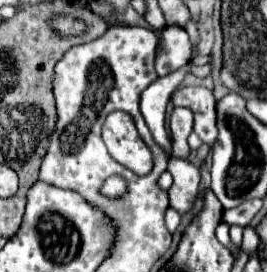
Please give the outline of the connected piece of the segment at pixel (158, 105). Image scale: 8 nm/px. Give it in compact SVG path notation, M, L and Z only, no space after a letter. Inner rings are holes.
M191 63L185 65L181 70L157 78L143 94L141 94L141 114L155 138L155 142L163 144L163 148L167 152L171 152L171 140L167 138L167 128L165 128L165 112L167 112L167 102L171 92L181 86L184 76L187 73L192 73L199 78L210 76L212 65L207 63L202 66L195 66Z

